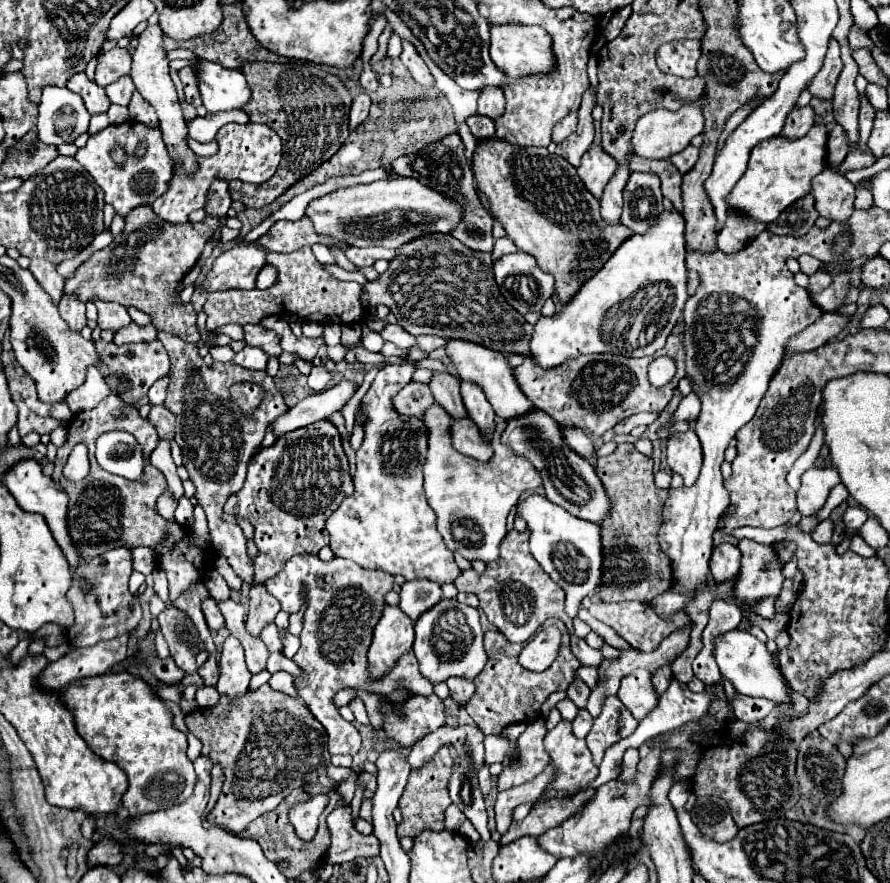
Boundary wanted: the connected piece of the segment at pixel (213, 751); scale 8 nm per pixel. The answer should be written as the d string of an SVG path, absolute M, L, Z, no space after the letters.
M262 685L256 693L246 693L236 703L222 697L212 709L188 713L186 725L200 739L202 753L224 769L226 781L210 815L214 823L232 833L244 831L258 815L272 811L292 789L308 783L334 787L326 773L330 765L326 729L310 715L302 699L274 691L270 685Z

